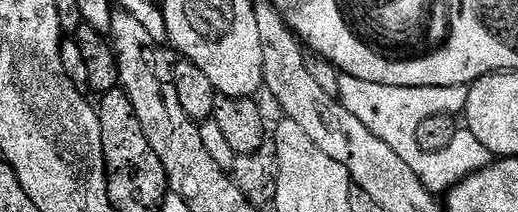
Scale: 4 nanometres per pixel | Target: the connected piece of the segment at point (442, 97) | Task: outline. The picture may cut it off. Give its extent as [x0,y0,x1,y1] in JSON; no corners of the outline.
[339,75,469,177]

